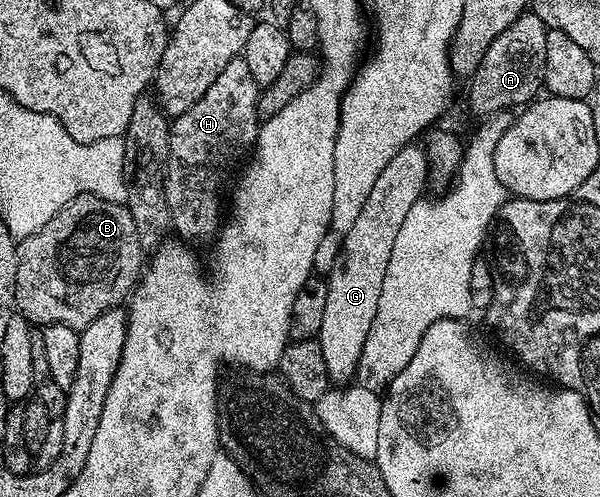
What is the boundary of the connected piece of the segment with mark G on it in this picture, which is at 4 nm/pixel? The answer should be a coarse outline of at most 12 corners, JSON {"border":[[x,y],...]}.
{"border":[[428,152],[382,169],[327,272],[318,342],[333,384],[353,382]]}

